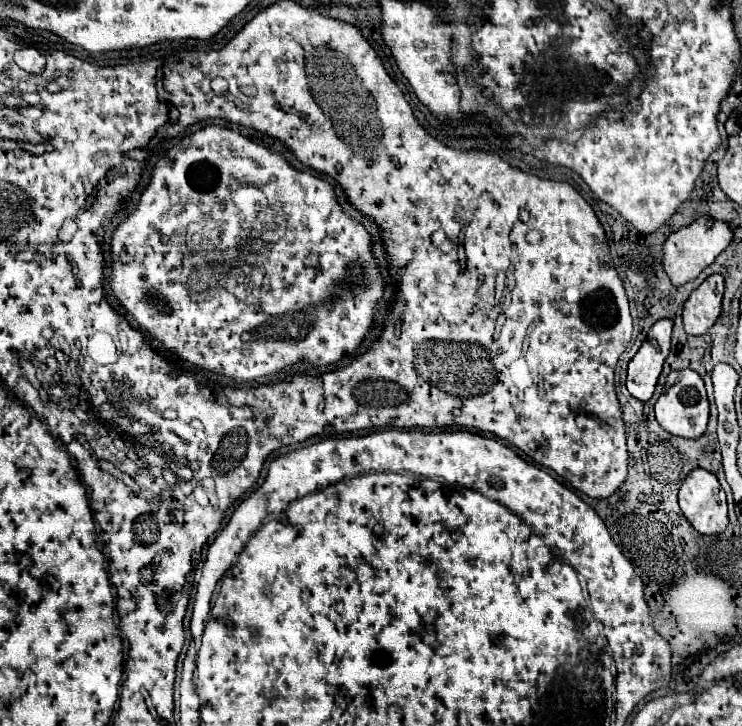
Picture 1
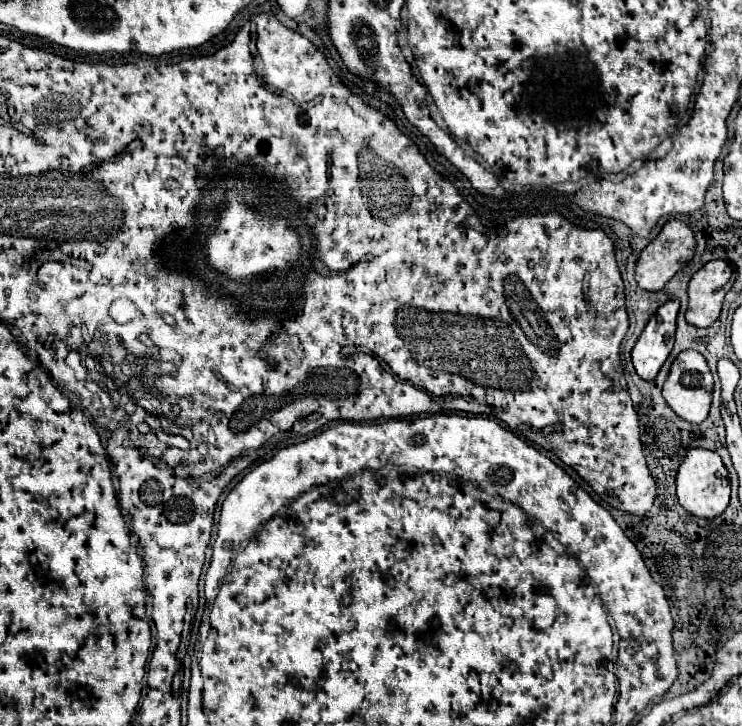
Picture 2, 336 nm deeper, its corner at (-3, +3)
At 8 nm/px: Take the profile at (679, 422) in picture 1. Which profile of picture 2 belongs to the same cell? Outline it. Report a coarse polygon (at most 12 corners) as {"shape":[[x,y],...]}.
{"shape":[[697,351],[673,361],[667,405],[689,423],[709,415],[713,377]]}

